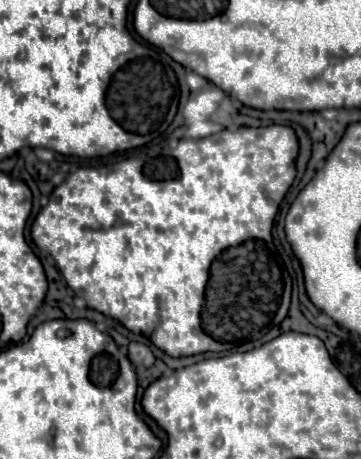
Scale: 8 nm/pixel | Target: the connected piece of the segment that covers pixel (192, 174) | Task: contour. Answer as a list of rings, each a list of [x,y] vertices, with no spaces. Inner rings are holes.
[[[288,125],[284,127],[244,127],[238,131],[220,131],[216,135],[210,135],[206,139],[182,139],[174,149],[162,149],[162,151],[152,151],[150,147],[144,151],[136,151],[134,157],[128,157],[118,163],[102,165],[102,167],[88,167],[88,169],[78,169],[72,173],[60,187],[54,189],[50,203],[38,213],[34,225],[32,225],[32,239],[34,243],[48,251],[60,273],[64,275],[68,287],[74,289],[74,293],[82,299],[86,299],[88,307],[120,321],[126,329],[130,331],[142,331],[148,335],[148,339],[160,347],[164,353],[170,357],[184,357],[184,355],[196,355],[196,353],[206,353],[206,351],[230,351],[246,341],[256,341],[262,339],[274,325],[282,323],[286,319],[286,311],[282,311],[282,299],[292,297],[292,285],[294,285],[294,275],[290,275],[296,267],[300,267],[298,261],[290,261],[290,269],[282,269],[276,265],[274,259],[274,241],[272,241],[272,225],[274,217],[278,213],[278,207],[290,189],[294,177],[296,177],[296,157],[298,157],[298,137],[296,131]],[[222,257],[224,269],[222,271],[236,271],[238,273],[238,289],[232,289],[230,283],[228,287],[224,285],[224,305],[216,307],[220,315],[212,315],[212,321],[208,323],[202,315],[204,303],[206,303],[206,283],[208,283],[208,273],[210,265],[216,263],[216,259]]]

